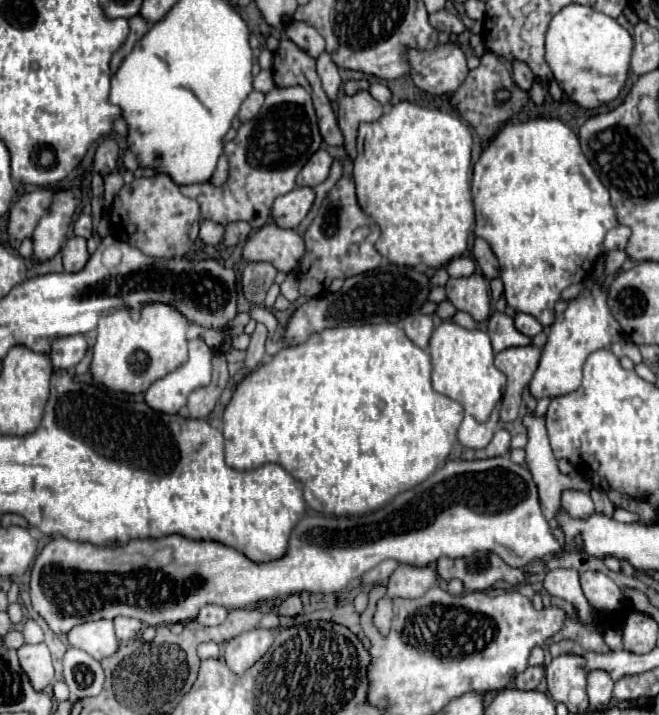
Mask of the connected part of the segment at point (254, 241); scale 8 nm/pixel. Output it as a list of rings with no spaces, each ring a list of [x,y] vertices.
[[[266,224],[248,238],[242,250],[246,262],[270,262],[280,272],[290,272],[304,254],[304,240],[296,230]]]

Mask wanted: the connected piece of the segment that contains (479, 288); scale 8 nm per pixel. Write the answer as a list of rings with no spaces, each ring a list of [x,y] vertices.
[[[482,274],[450,278],[446,284],[446,294],[458,310],[468,312],[476,322],[484,322],[490,316],[490,294]]]

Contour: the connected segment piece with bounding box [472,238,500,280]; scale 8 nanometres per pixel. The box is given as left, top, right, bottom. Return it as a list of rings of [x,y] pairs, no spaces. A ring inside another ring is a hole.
[[[476,238],[472,252],[474,252],[474,260],[478,262],[482,274],[484,274],[488,280],[492,280],[492,278],[496,278],[496,276],[500,274],[500,264],[498,264],[498,260],[496,260],[496,256],[494,256],[494,252],[490,250],[490,246],[488,246],[486,240]]]

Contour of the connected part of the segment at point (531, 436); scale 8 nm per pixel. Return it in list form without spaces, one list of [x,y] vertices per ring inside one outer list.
[[[534,412],[532,414],[526,414],[522,418],[526,430],[528,430],[528,444],[526,444],[526,464],[528,464],[528,470],[532,472],[532,478],[538,486],[538,498],[540,498],[540,506],[542,506],[542,512],[544,512],[544,518],[548,520],[550,524],[550,530],[552,534],[556,536],[558,544],[564,548],[564,532],[562,528],[558,526],[556,522],[556,516],[560,512],[560,496],[564,490],[582,490],[582,492],[590,492],[592,484],[580,476],[580,474],[574,474],[574,476],[566,476],[558,470],[558,460],[554,458],[552,454],[552,448],[550,448],[550,442],[548,442],[548,434],[546,434],[546,418],[544,416],[536,416]]]

